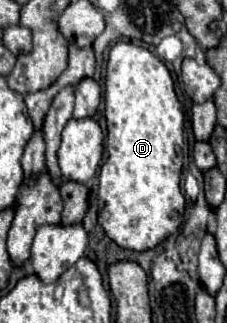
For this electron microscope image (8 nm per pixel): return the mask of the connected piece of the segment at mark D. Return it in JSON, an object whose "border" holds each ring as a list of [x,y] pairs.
{"border":[[[120,41],[112,47],[108,65],[106,65],[106,87],[104,87],[104,101],[106,101],[106,121],[108,121],[108,161],[102,165],[100,171],[100,191],[98,201],[102,211],[98,211],[98,223],[106,231],[106,235],[124,249],[132,251],[148,251],[170,237],[182,223],[186,201],[180,191],[180,175],[184,167],[184,115],[180,101],[174,91],[174,81],[166,65],[154,57],[148,49]]]}

